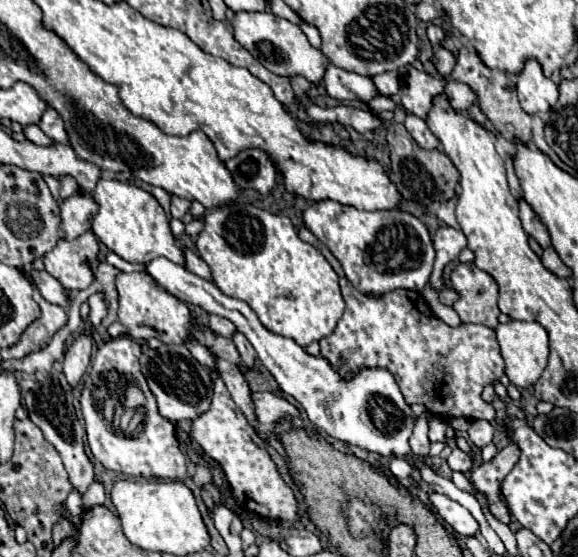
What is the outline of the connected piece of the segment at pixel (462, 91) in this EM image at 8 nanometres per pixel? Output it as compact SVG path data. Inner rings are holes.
M449 80L449 82L445 84L443 94L447 96L451 108L457 110L457 112L465 112L465 110L475 102L473 90L471 90L469 86L465 86L465 84L455 82L455 80Z

